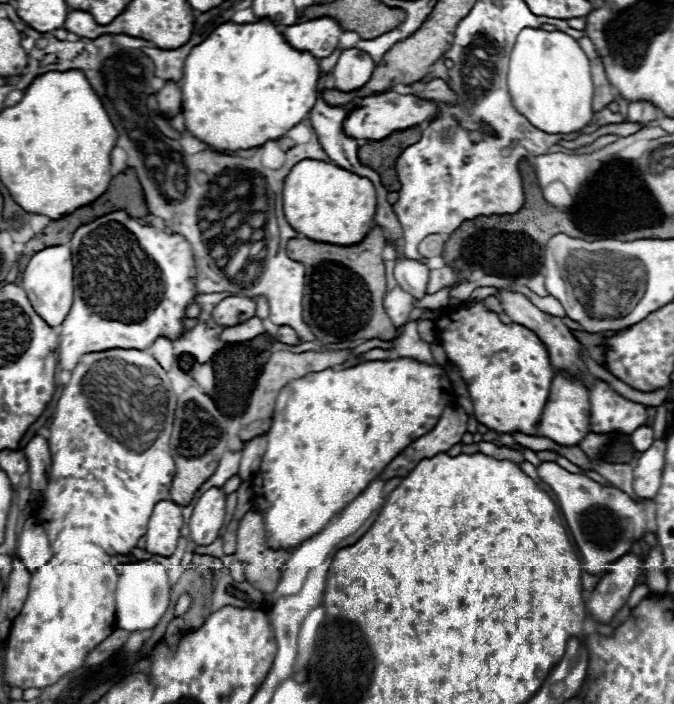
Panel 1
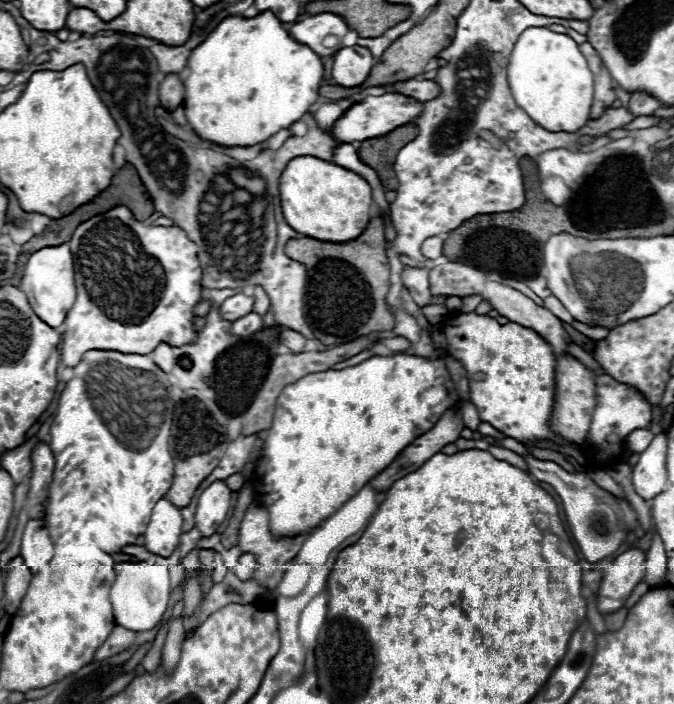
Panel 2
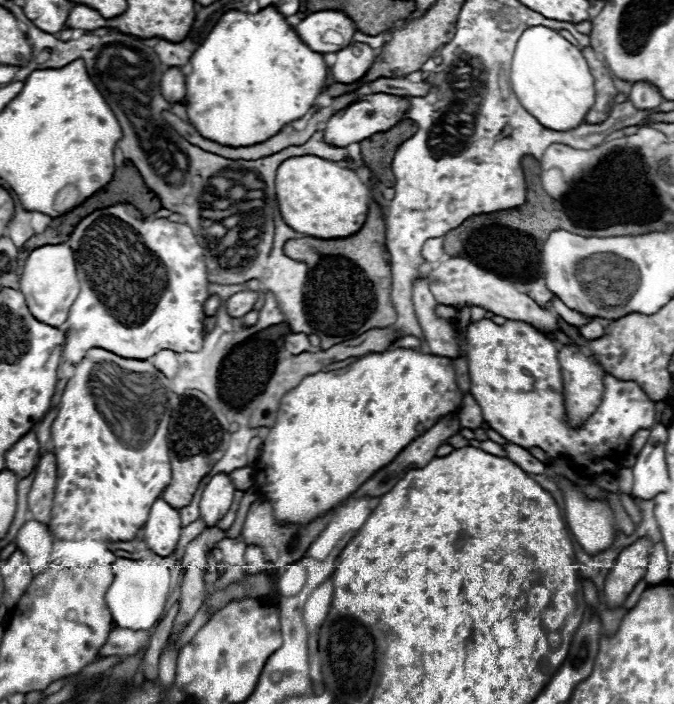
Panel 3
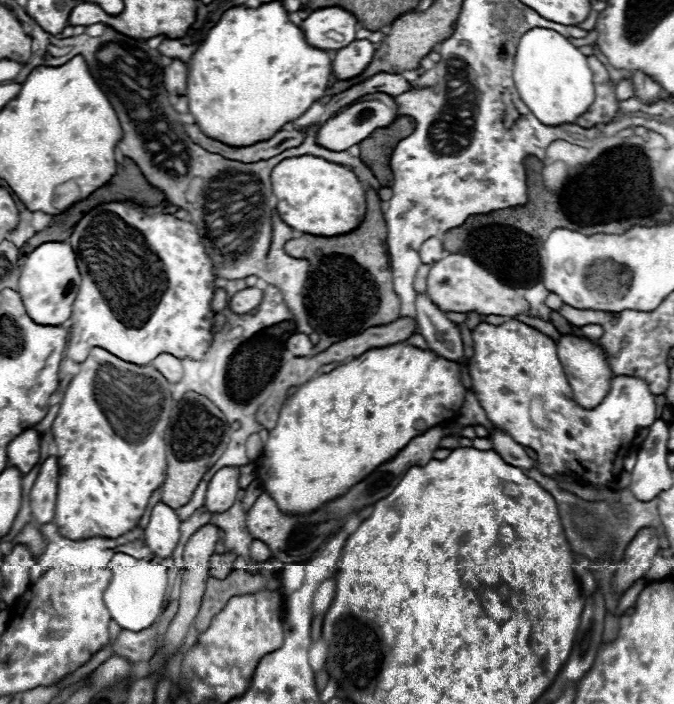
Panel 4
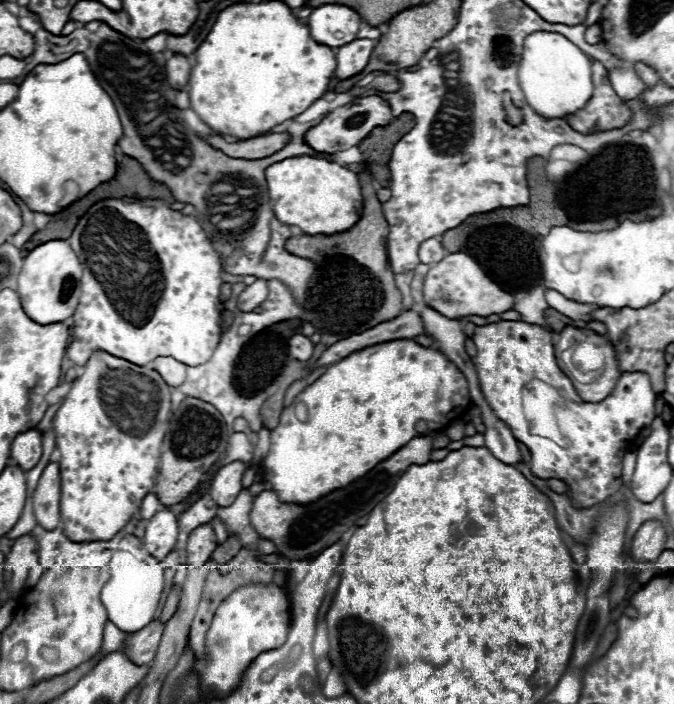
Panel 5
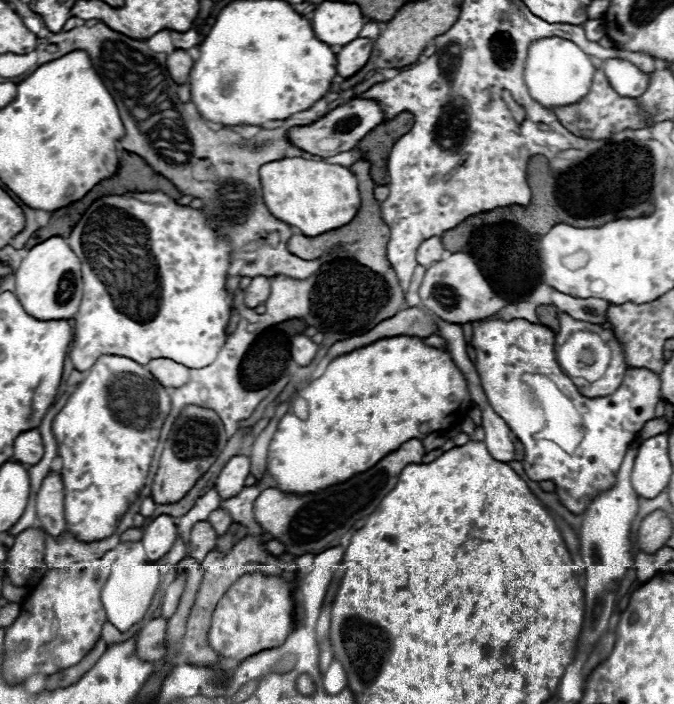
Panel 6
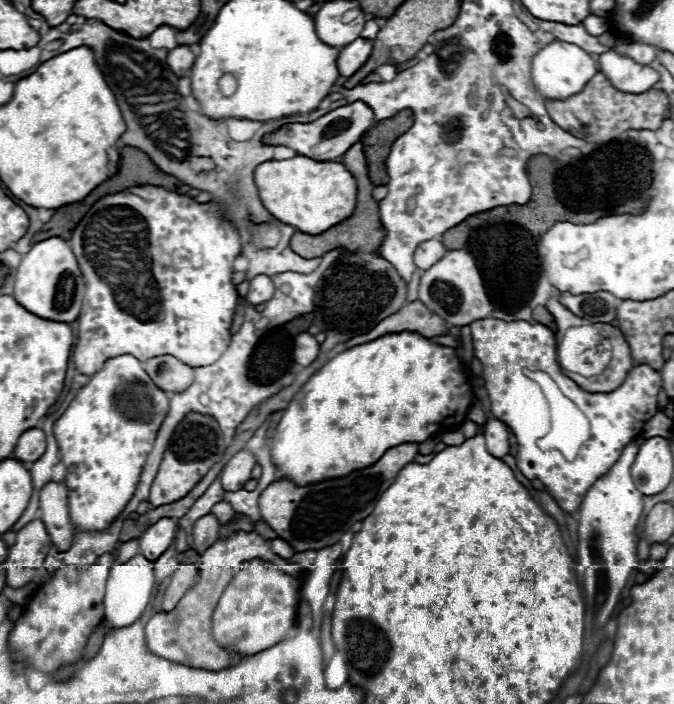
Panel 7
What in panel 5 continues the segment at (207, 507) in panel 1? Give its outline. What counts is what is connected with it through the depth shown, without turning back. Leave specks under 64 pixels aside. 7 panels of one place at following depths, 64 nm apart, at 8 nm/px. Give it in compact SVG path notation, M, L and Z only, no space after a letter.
M232 462L232 464L222 466L216 472L208 492L210 492L212 500L218 506L230 506L236 500L238 492L242 490L242 474L244 474L244 470L246 470L246 464Z

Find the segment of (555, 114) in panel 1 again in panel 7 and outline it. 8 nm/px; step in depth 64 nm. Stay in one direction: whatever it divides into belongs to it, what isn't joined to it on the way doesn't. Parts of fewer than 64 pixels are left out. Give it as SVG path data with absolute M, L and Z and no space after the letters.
M554 40L550 44L546 44L542 50L536 52L536 56L532 58L532 84L536 88L536 92L542 98L550 98L550 100L566 100L578 92L584 90L586 82L598 72L596 68L596 60L582 50L576 44L570 42L562 42L562 40Z

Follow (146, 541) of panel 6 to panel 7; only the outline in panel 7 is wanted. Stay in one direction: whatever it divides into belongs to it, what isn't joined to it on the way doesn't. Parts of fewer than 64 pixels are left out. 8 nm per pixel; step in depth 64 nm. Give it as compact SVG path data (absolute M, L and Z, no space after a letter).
M160 518L156 524L152 524L140 538L140 550L142 556L148 562L156 562L174 542L174 534L176 534L176 524L172 518Z

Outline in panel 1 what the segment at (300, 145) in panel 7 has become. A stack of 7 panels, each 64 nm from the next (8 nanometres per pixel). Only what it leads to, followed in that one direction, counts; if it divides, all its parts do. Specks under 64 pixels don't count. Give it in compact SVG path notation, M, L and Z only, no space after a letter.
M384 92L380 96L374 96L370 104L364 108L356 108L348 114L344 120L344 132L352 138L366 138L366 140L382 140L388 134L396 130L406 130L412 126L418 126L422 122L432 122L436 116L436 104L426 98L418 98L414 94L396 94L396 92Z

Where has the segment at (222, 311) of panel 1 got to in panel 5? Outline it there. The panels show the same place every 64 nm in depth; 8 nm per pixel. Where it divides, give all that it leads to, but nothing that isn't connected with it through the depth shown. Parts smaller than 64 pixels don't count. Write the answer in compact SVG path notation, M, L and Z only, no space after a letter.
M256 280L252 286L248 286L240 296L238 296L238 310L250 312L258 308L268 296L268 286L266 280Z

